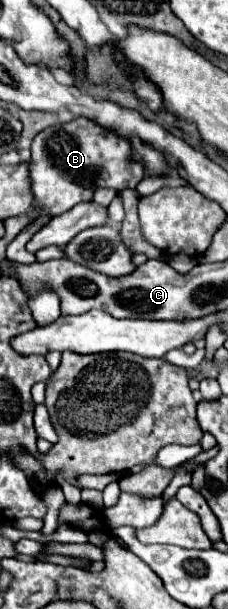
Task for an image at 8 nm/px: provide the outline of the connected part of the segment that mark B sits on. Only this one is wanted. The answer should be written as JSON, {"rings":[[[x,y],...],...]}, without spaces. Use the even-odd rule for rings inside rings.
{"rings":[[[79,117],[69,123],[51,125],[35,135],[31,145],[31,177],[35,201],[43,205],[43,213],[55,217],[81,201],[91,201],[95,187],[111,187],[115,191],[135,187],[145,177],[145,165],[133,161],[127,139]]]}

